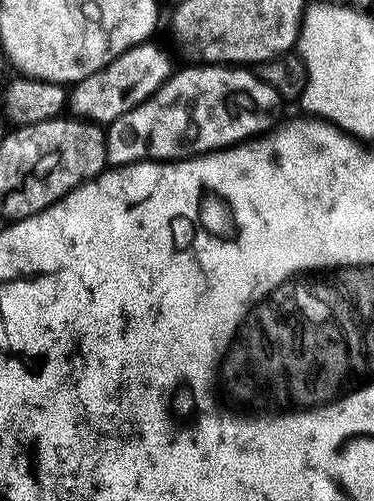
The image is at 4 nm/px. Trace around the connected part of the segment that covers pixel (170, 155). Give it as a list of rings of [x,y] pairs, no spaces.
[[[185,66],[182,72],[174,71],[169,79],[157,89],[153,95],[148,96],[142,104],[136,104],[127,114],[123,114],[112,124],[108,125],[105,133],[105,158],[110,165],[120,166],[123,164],[135,164],[142,160],[156,160],[158,162],[172,162],[175,160],[188,160],[194,156],[200,156],[207,152],[215,152],[223,148],[240,144],[250,138],[256,138],[272,129],[275,121],[273,115],[277,112],[279,97],[267,82],[263,82],[252,70],[245,66]]]

